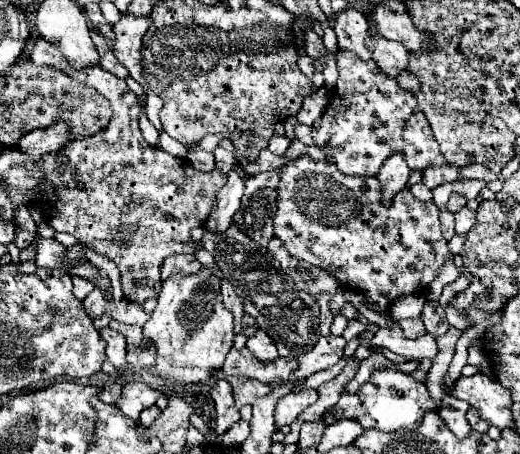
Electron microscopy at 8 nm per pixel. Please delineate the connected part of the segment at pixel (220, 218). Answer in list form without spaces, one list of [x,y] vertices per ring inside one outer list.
[[[239,167],[239,171],[231,171],[225,189],[217,191],[215,205],[213,205],[211,213],[209,213],[209,219],[203,225],[207,231],[213,231],[213,233],[219,235],[219,233],[225,233],[229,229],[233,213],[241,205],[241,195],[245,191],[245,183],[241,179],[241,171],[243,171],[241,167]]]

